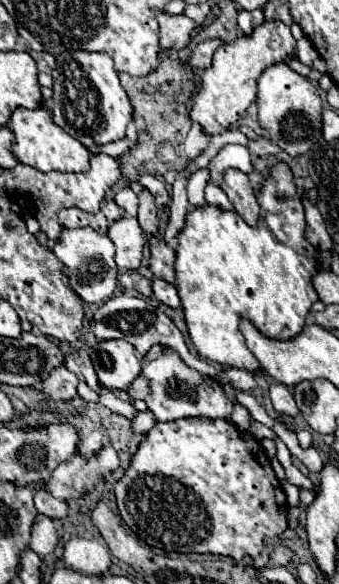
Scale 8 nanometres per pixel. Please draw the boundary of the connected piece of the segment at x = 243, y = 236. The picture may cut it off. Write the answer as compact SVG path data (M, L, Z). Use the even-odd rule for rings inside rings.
M276 164L270 176L264 180L264 186L258 194L262 216L256 228L250 228L236 212L222 212L216 206L204 206L188 212L186 224L178 236L176 290L186 314L188 334L198 354L206 360L240 368L250 374L260 372L262 366L256 358L250 358L250 350L244 348L244 336L238 328L240 320L252 322L268 338L290 340L302 332L306 314L318 300L318 294L310 284L310 278L318 272L318 262L314 260L316 248L304 238L304 206L300 198L288 198L288 202L280 202L276 194L296 194L296 186L286 164Z

